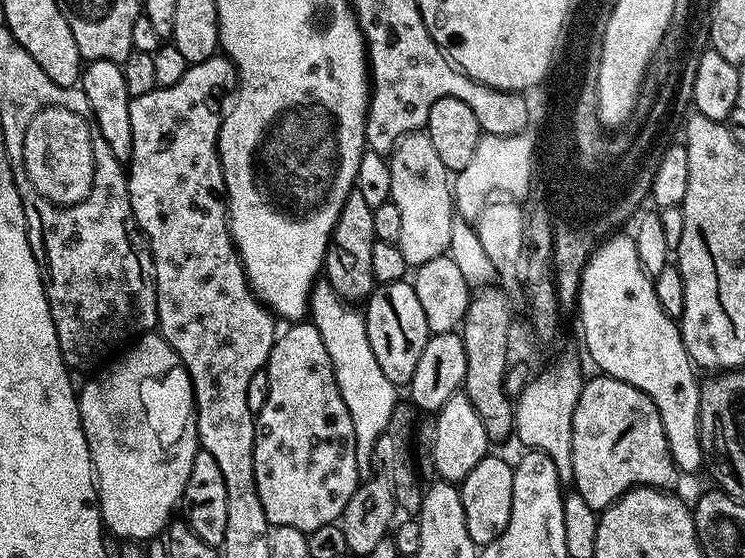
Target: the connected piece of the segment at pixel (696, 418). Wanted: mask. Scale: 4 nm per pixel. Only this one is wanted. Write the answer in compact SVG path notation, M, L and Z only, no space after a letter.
M608 238L598 243L582 270L578 313L580 328L584 331L584 348L603 375L613 376L648 395L658 410L658 418L662 418L662 430L666 430L666 442L670 446L672 461L681 473L696 472L706 460L700 441L702 384L699 379L696 381L697 369L688 357L679 323L670 319L666 310L662 310L662 302L658 302L654 294L653 277L645 272L642 262L638 262L635 239L614 239Z

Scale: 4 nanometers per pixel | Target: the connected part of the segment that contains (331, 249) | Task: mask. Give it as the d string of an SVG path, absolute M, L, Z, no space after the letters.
M353 191L342 206L341 216L328 239L328 249L322 265L323 279L346 302L367 301L377 282L374 278L373 251L377 237L374 230L374 212L362 198L362 194Z

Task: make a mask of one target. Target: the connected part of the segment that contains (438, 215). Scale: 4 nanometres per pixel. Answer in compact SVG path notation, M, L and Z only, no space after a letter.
M427 131L407 132L400 137L387 157L390 166L391 203L401 210L402 230L398 241L402 250L402 258L410 266L419 266L430 262L430 258L438 258L447 253L450 246L450 226L454 219L454 184L446 166L442 166L442 158L434 151L434 142L430 142Z

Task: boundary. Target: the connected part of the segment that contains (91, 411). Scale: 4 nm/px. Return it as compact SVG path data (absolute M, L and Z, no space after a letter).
M144 334L132 346L133 348L117 364L109 363L103 369L105 372L101 376L96 376L93 380L91 377L85 383L84 387L79 389L78 399L80 401L82 430L86 434L86 442L88 443L90 458L92 459L92 471L96 478L96 491L98 493L101 521L105 529L113 537L119 538L121 541L147 542L157 539L169 527L170 521L173 519L173 517L171 518L172 511L175 508L177 511L178 505L184 499L186 478L190 478L190 466L194 466L194 454L198 450L196 417L194 415L196 410L196 397L192 394L192 379L188 376L186 366L181 362L180 355L166 343L163 336L159 334Z

